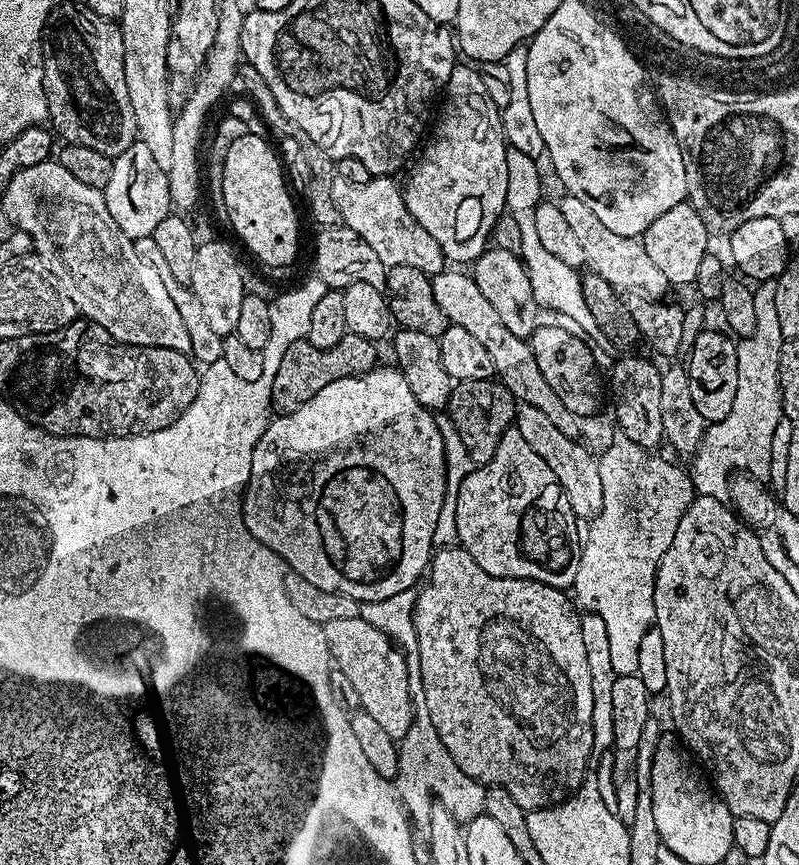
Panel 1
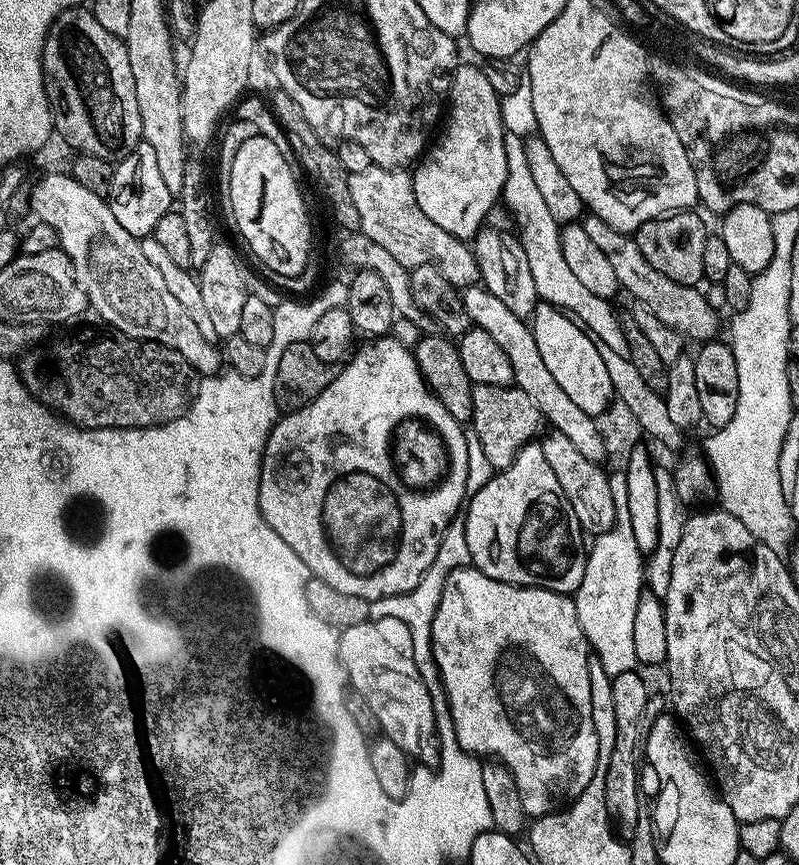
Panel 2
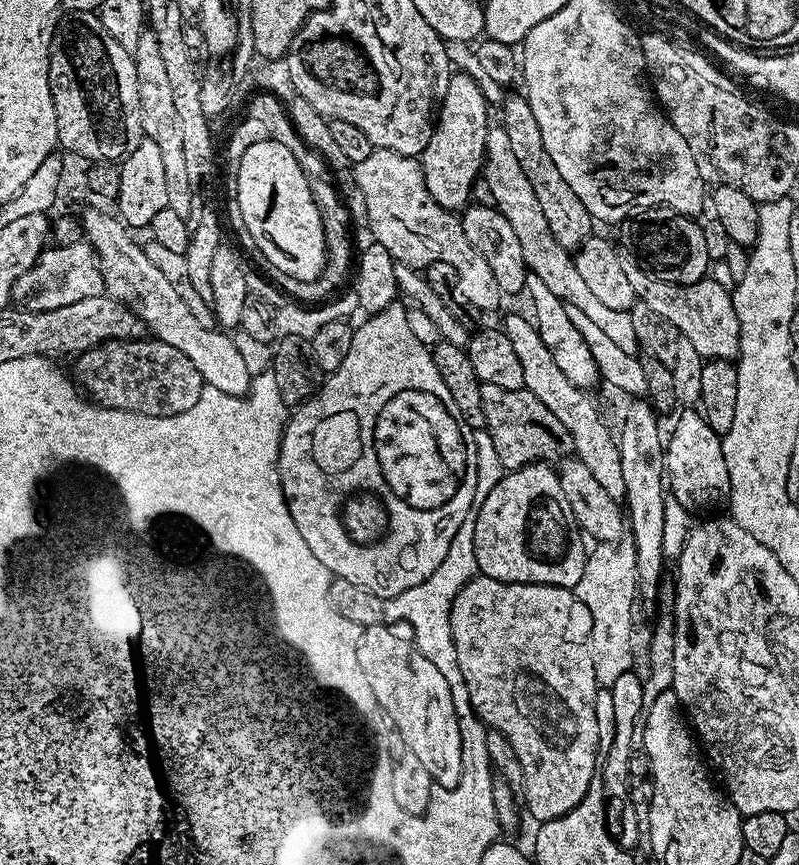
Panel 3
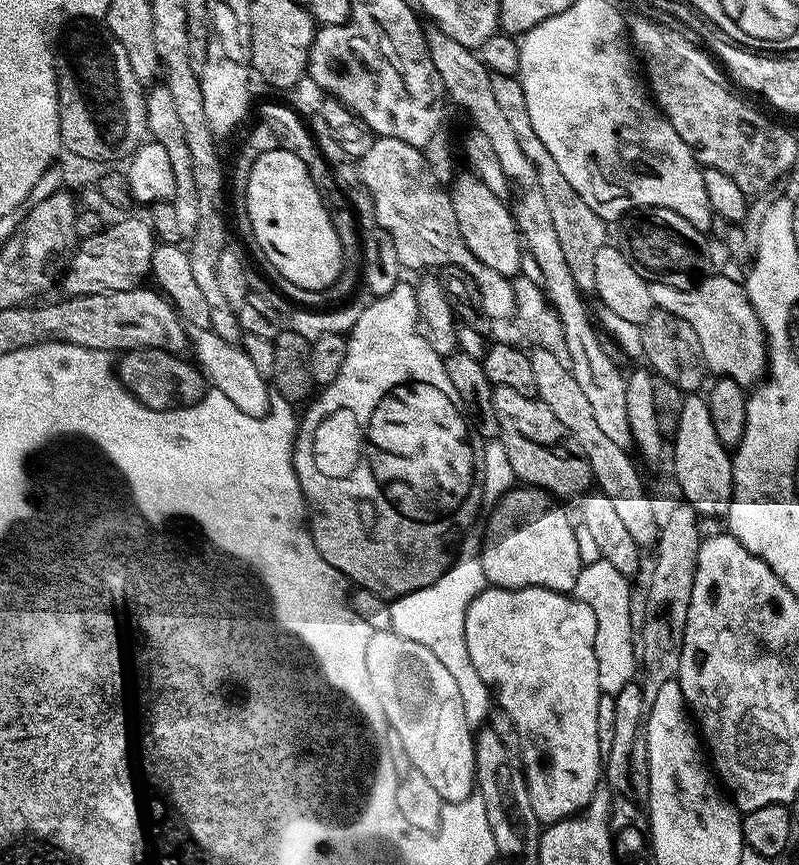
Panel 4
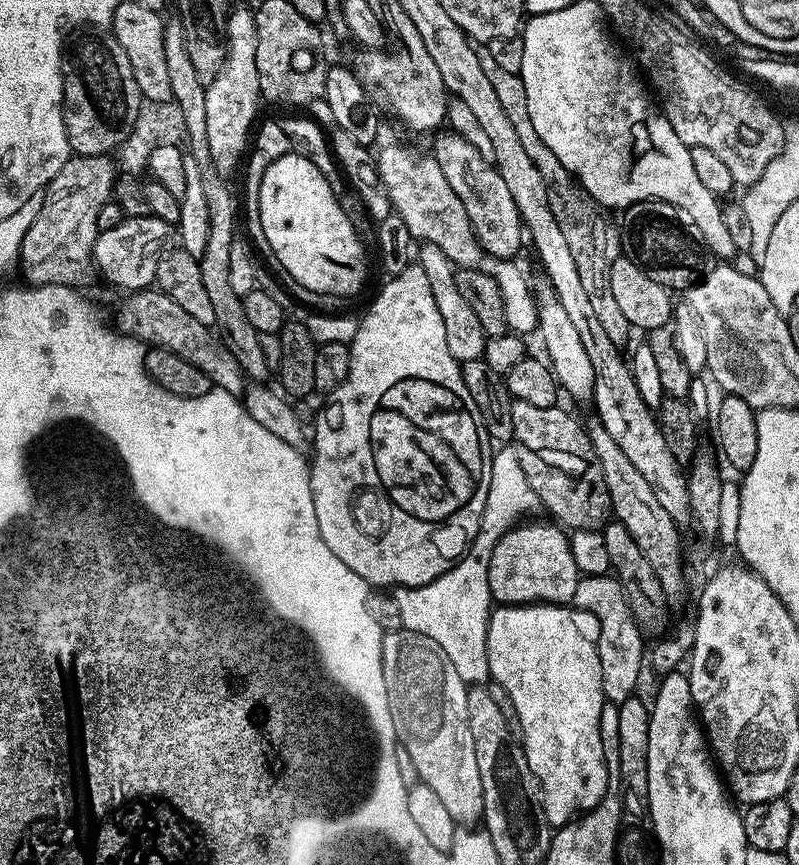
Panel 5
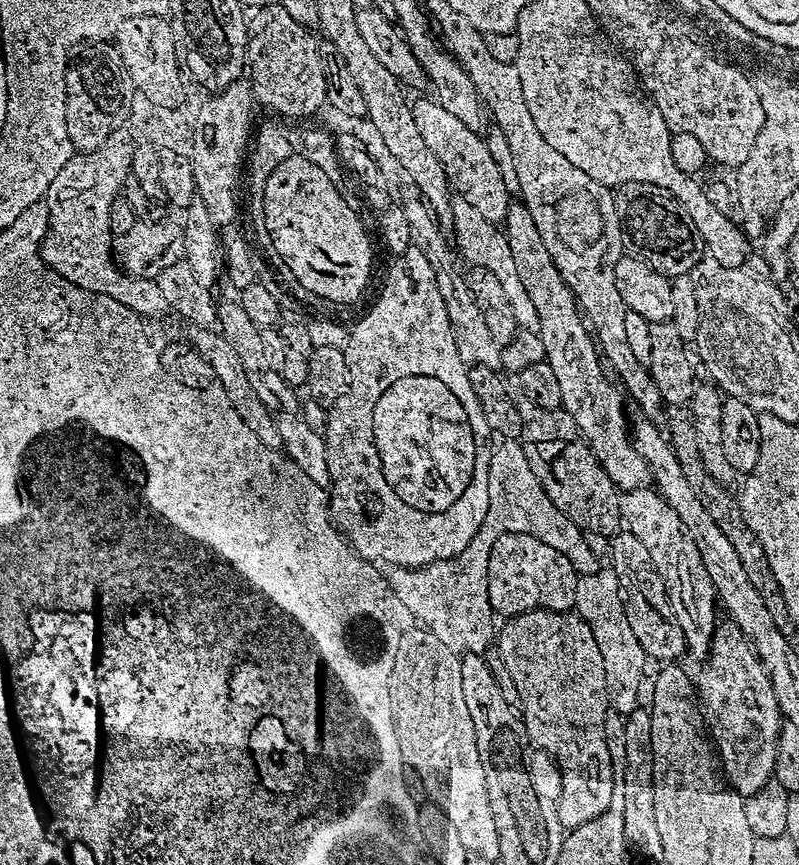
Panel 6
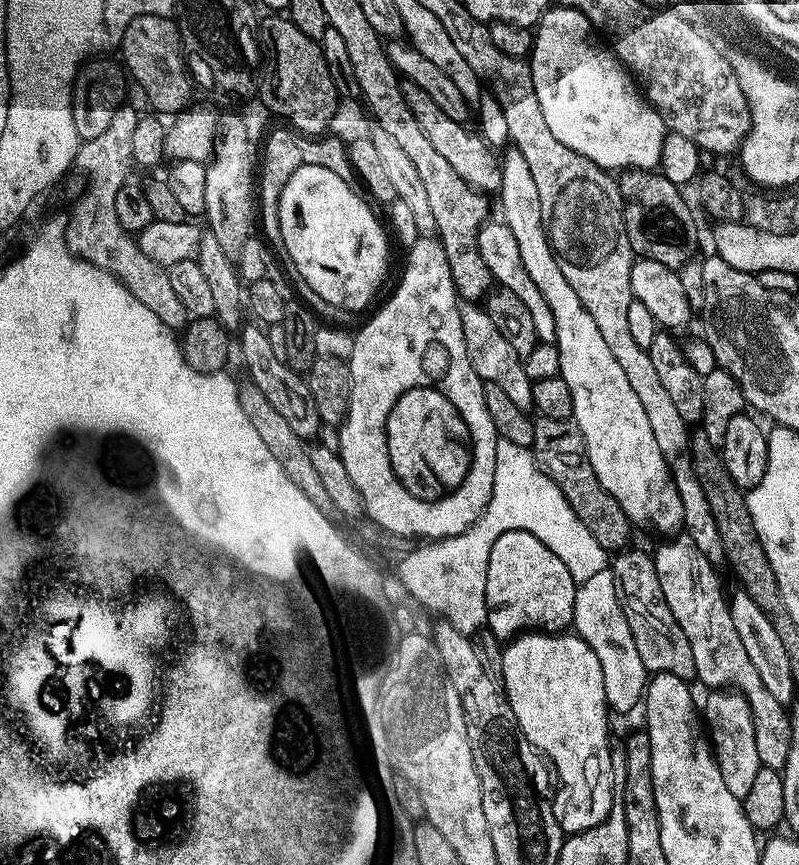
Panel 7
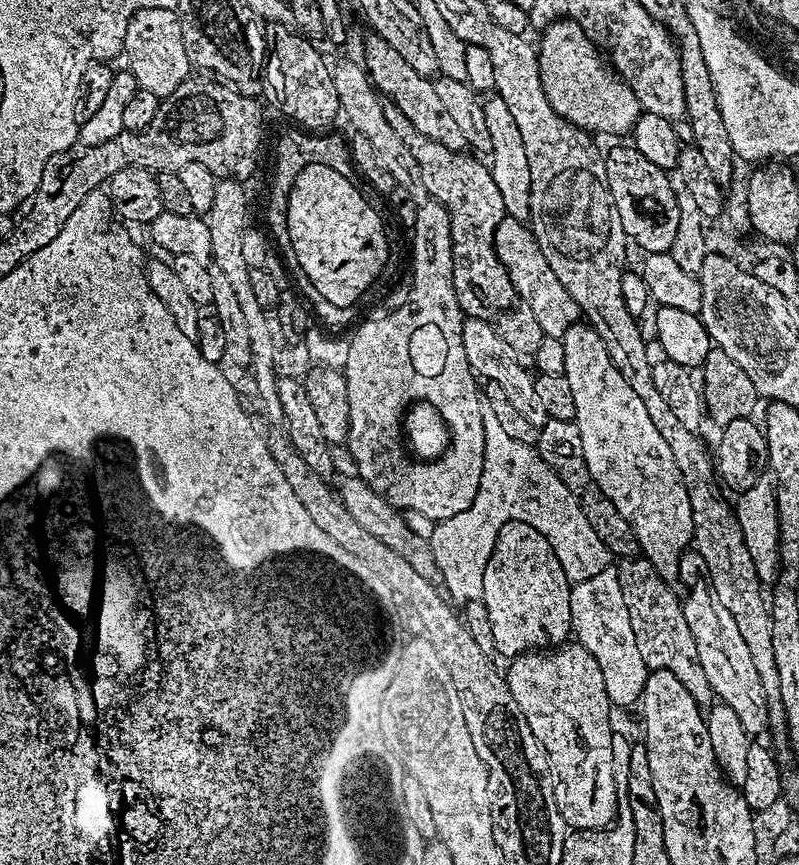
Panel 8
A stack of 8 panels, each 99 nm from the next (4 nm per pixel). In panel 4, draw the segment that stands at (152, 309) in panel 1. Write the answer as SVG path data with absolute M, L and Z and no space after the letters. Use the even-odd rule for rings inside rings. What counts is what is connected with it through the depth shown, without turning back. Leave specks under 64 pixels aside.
M192 328L190 348L193 353L196 351L195 361L210 381L211 387L222 393L224 399L231 402L233 408L242 410L242 414L252 416L256 421L269 415L274 404L273 397L270 395L269 381L258 374L257 367L240 344L231 344L226 342L226 338L218 338L218 334L214 334L211 328Z

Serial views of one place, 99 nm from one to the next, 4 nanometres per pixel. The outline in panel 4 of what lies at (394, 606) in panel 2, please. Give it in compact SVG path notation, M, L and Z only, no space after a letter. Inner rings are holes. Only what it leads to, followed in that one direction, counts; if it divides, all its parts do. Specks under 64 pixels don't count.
M465 539L459 545L458 555L434 583L405 596L397 596L388 604L392 623L391 631L402 634L402 638L410 638L410 642L422 642L422 646L426 646L426 650L431 650L437 656L438 662L442 662L442 666L450 670L450 675L454 677L454 683L458 686L458 694L464 692L462 710L468 708L468 692L484 692L489 688L486 682L482 682L482 678L478 678L478 670L474 670L474 662L470 662L470 650L466 650L466 610L470 602L474 602L476 595L483 592L486 587L480 561L481 541L479 539L467 540Z

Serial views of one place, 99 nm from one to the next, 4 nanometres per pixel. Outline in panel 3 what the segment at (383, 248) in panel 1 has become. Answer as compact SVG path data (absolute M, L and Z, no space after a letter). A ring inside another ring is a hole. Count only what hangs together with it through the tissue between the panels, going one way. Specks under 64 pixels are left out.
M373 147L368 158L354 165L358 190L362 190L362 195L366 198L366 214L368 215L368 228L372 232L371 239L375 243L386 246L386 250L397 264L409 264L417 270L426 270L434 262L447 262L458 270L458 278L462 282L462 290L466 293L466 298L478 306L481 314L492 312L500 304L502 293L498 286L498 281L494 278L490 266L486 266L486 258L470 246L466 234L460 225L460 216L455 211L438 206L426 188L426 178L424 177L423 163L417 157L403 156L389 148Z

